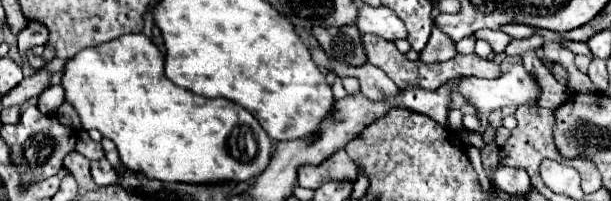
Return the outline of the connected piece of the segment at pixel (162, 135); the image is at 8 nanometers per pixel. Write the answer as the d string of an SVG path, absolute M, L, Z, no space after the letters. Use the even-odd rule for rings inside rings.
M122 35L108 43L100 43L96 47L86 47L76 53L72 59L66 61L62 81L64 87L64 101L70 103L82 121L86 131L98 129L104 137L112 139L118 147L120 159L128 169L144 173L148 179L158 181L186 181L186 183L214 183L214 181L246 181L268 167L270 161L270 139L254 119L250 111L244 107L228 101L228 99L204 99L188 89L182 89L170 83L162 69L162 53L158 47L144 35ZM234 127L248 127L254 133L258 143L258 153L252 161L242 163L234 159L228 151L228 137L232 135Z

